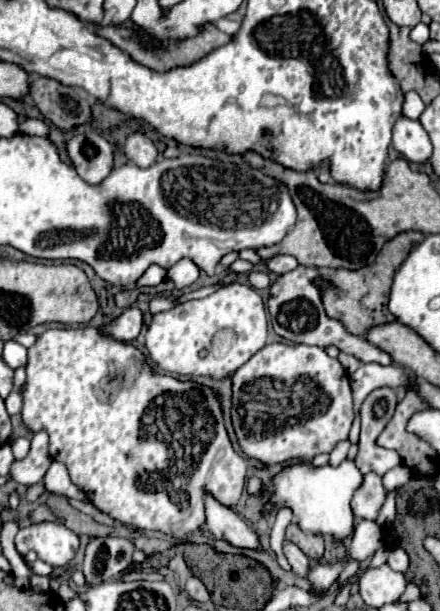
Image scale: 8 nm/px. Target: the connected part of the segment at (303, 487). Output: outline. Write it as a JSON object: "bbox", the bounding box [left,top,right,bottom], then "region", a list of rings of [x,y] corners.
{"bbox":[263,460,363,542],"region":[[[343,460],[339,466],[311,466],[309,462],[299,462],[293,466],[285,466],[281,472],[271,476],[271,490],[263,512],[269,514],[273,510],[289,508],[295,516],[297,526],[309,534],[333,536],[333,542],[343,542],[353,534],[353,510],[351,498],[355,490],[361,486],[363,474],[355,466],[353,460]]]}

